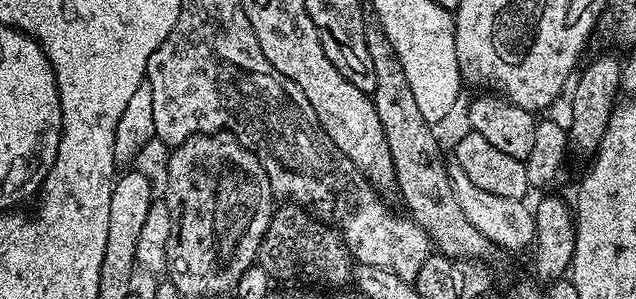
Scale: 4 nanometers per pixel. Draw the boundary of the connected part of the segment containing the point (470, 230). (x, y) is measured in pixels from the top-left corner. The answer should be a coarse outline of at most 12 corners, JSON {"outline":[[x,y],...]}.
{"outline":[[367,19],[372,99],[396,192],[431,245],[480,260],[490,240],[464,218],[379,21]]}

